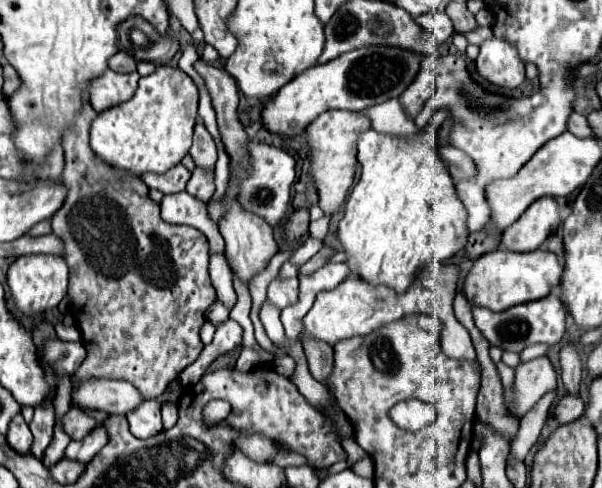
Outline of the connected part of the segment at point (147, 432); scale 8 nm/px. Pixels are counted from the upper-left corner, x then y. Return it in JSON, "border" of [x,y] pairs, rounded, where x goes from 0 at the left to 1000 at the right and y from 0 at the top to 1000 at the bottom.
{"border":[[[281,793],[276,801],[254,820],[239,822],[226,840],[224,846],[211,850],[218,883],[224,895],[251,895],[261,891],[261,883],[267,883],[267,822],[274,820],[274,811],[281,805]]]}

